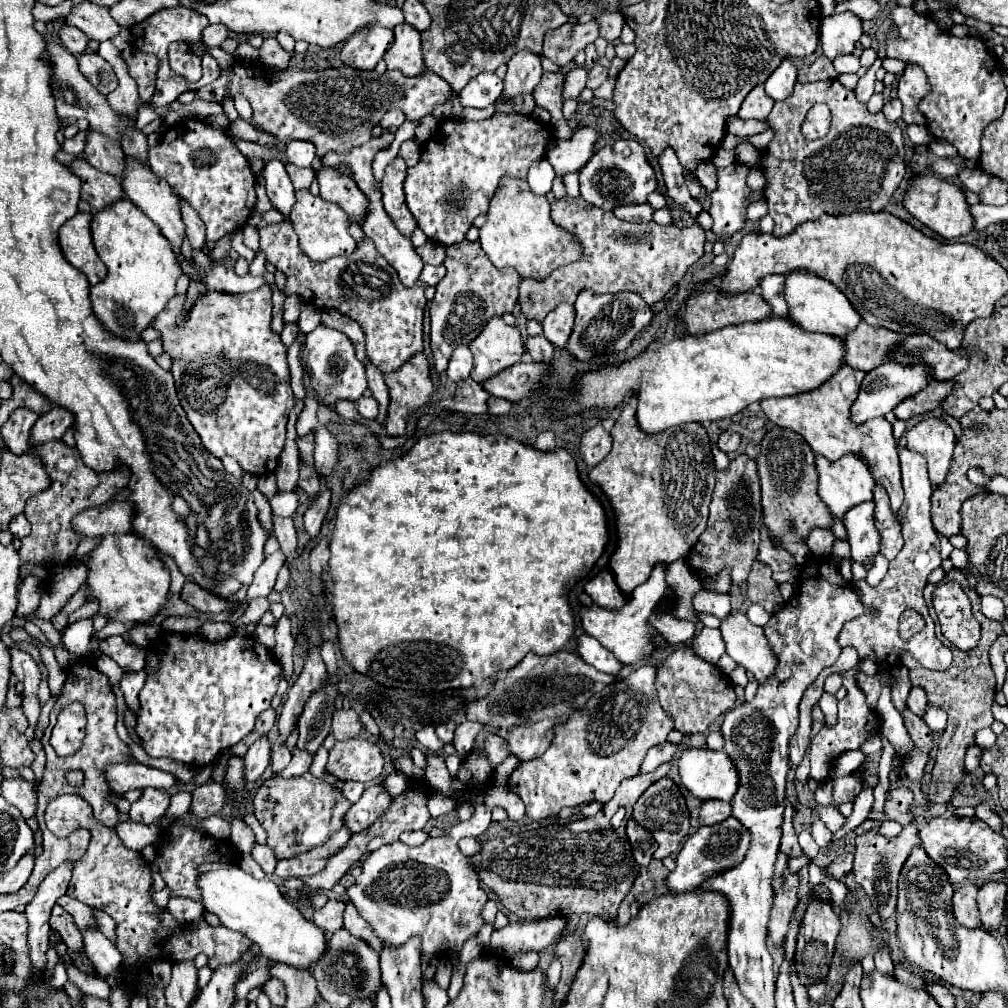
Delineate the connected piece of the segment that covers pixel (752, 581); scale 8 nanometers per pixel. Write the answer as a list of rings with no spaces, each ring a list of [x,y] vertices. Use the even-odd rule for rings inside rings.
[[[753,562],[745,584],[749,600],[761,604],[769,614],[773,614],[779,606],[783,606],[783,598],[779,594],[777,584],[771,580],[771,568],[767,564]]]

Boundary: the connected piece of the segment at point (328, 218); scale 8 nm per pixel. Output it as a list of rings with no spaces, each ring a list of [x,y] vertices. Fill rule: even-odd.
[[[309,190],[297,192],[297,202],[291,212],[291,224],[299,236],[299,248],[309,256],[313,262],[323,262],[333,256],[349,256],[357,244],[349,234],[349,216],[331,202],[313,196]]]

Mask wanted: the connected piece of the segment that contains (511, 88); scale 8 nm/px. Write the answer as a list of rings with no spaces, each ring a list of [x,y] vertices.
[[[519,50],[509,60],[509,70],[505,76],[505,96],[513,98],[517,94],[533,92],[533,88],[541,81],[543,68],[541,56],[531,50]]]

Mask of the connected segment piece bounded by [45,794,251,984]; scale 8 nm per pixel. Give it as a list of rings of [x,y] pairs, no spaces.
[[[65,794],[53,798],[45,808],[45,820],[48,830],[60,838],[78,828],[86,828],[91,832],[91,844],[87,852],[73,866],[69,896],[91,908],[105,910],[117,922],[115,946],[124,956],[120,972],[131,975],[124,977],[124,984],[138,983],[137,976],[141,970],[138,968],[148,967],[147,960],[168,960],[171,964],[179,964],[195,960],[195,956],[203,952],[209,958],[207,966],[217,970],[221,964],[239,960],[243,956],[243,946],[249,950],[251,940],[241,932],[229,930],[225,926],[209,926],[203,918],[195,920],[195,924],[183,926],[177,924],[167,910],[155,906],[151,892],[152,871],[147,860],[139,852],[127,850],[113,828],[99,824],[91,814],[91,806],[81,796]]]

